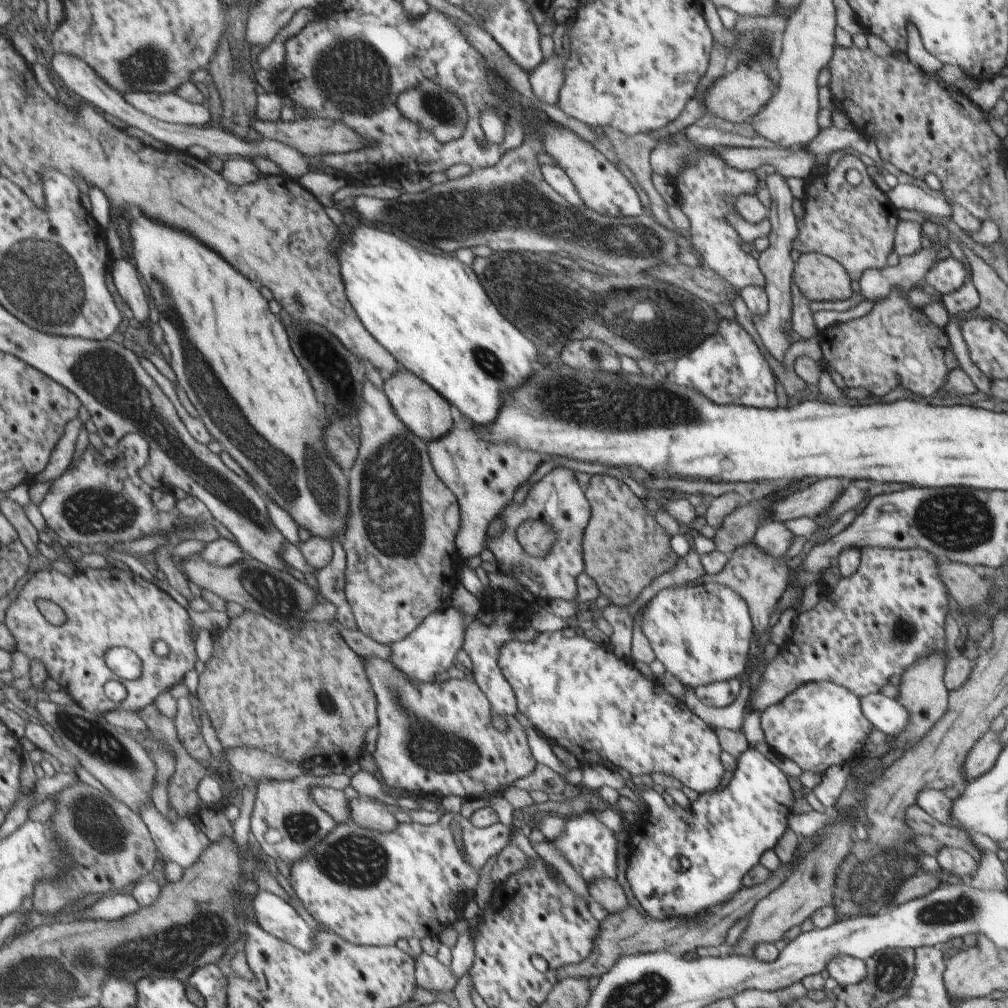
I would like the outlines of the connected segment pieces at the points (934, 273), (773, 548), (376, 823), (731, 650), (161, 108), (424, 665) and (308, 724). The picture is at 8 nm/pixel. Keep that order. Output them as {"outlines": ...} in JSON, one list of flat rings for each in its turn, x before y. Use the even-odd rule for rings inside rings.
{"outlines":[[[953,257,935,261,926,273,925,284,933,286,941,295,947,295,958,290,967,276,971,276,971,269,958,262]],[[768,521,757,527,752,543,775,557,783,557,795,535,783,523]],[[368,797,350,799,352,822,381,833,392,832,399,823,384,803]],[[713,582,693,588,672,587,661,590,644,608,642,630,650,641,655,658,664,664,669,673,677,676,684,686,696,688,718,681,744,678,750,640,755,630,747,602,735,589]],[[130,91,126,100,150,116,178,125,206,126,215,117,210,108,190,102,178,93]],[[453,606,427,616,416,631,400,642,390,645,389,661,406,677,412,677,418,685,434,683,437,676,446,672,456,661,456,653,462,648,468,632,469,619,462,617]],[[246,610,243,615,232,619,232,624,228,630,224,630,222,634,216,634,215,645,216,652,212,660,206,663,205,673,200,676,198,698,208,712,212,725,216,728,218,738,220,738,226,751,234,747,258,747,260,750,266,750,266,752,276,754,282,750,282,752,288,754,290,748,292,748,292,752,298,752,296,754,298,758,304,758,304,754,322,754,324,756,322,765,331,769,338,764,346,766,350,762,356,761,356,758,360,758,360,754,364,750,364,734,366,734,368,728,379,724,377,693,369,679,369,674,366,672,365,660,350,649,350,644,342,636,342,630,338,628,338,624,331,621,310,621,306,622,300,631,294,631,270,620,270,617]]]}

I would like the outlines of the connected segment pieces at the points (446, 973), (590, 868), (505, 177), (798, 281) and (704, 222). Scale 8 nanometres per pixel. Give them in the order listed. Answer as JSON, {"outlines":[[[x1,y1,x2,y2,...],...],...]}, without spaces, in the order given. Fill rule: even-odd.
{"outlines":[[[423,953,415,960,417,983,428,992,453,992,457,985,449,967,445,967,435,956]],[[586,812,582,816,566,818,565,834,553,842,566,858,580,872,587,885,598,879,616,879,616,856,614,856,614,838,606,825,602,824,594,815]],[[529,133,529,136,525,138,517,149,514,149,504,156,500,162,496,163,491,167,478,167,472,169,466,176,457,179,448,179,447,182,432,185,428,189,423,190,419,193,407,193,403,191,400,196,396,199,375,199,373,197,367,197,365,195,359,195,355,197,353,211,358,211,358,214,364,218,364,222,372,223,376,226,380,226,390,232,397,234,399,237,404,237,406,240,410,240,410,244,418,242,420,248,426,248,426,246,432,246,438,252,450,252,454,254,458,249,469,249,472,246,478,246,483,244,492,248,493,252,516,252,525,253,535,256,538,254,547,255,550,253,557,253,566,251,568,254,575,256,575,258,583,258,588,262,598,264,619,276,637,276,642,275,642,272,646,272,650,267,656,267,658,263,665,263,668,259,678,261,678,252,680,252,676,240,674,240,673,233,659,224,656,218,651,213,642,213,642,216,637,217,625,217,621,216,616,218,615,216,603,215,601,212,587,210,586,207,578,208,574,204,570,204,569,200,566,200,565,196,560,196,545,180,541,173,541,165,537,161,536,155,538,153,544,153,545,149,541,145,541,139,537,136,538,133]],[[821,253,800,255,793,268,793,284,809,301,832,302,852,294,850,277,844,267]],[[701,148,701,158,697,165,685,169,677,175,674,184,679,194,678,206,688,217,691,227,690,239,694,248,704,258,704,263,716,271,726,282,736,289,762,287,765,290,765,276,750,253,740,250,740,236,732,226,724,222,728,212,728,202,736,200,740,194,756,194,756,178,752,171,742,171,728,166,714,150]]]}

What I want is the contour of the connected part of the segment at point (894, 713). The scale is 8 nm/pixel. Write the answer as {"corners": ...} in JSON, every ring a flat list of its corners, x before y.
{"corners":[[876,693,860,698,862,712,874,723,874,728,884,732,887,737,897,737,909,721,907,710,896,699]]}

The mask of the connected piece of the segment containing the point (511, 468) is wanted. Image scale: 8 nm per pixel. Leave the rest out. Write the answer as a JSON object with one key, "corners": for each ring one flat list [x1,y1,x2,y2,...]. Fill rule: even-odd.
{"corners":[[466,416,462,422,454,422,454,432,428,442,429,456,437,475,458,496,462,527,457,535,457,547,467,560,484,548,486,530,490,522,512,501,512,496,528,478,536,472,540,456,518,450,506,444,490,444,480,440,474,426]]}

